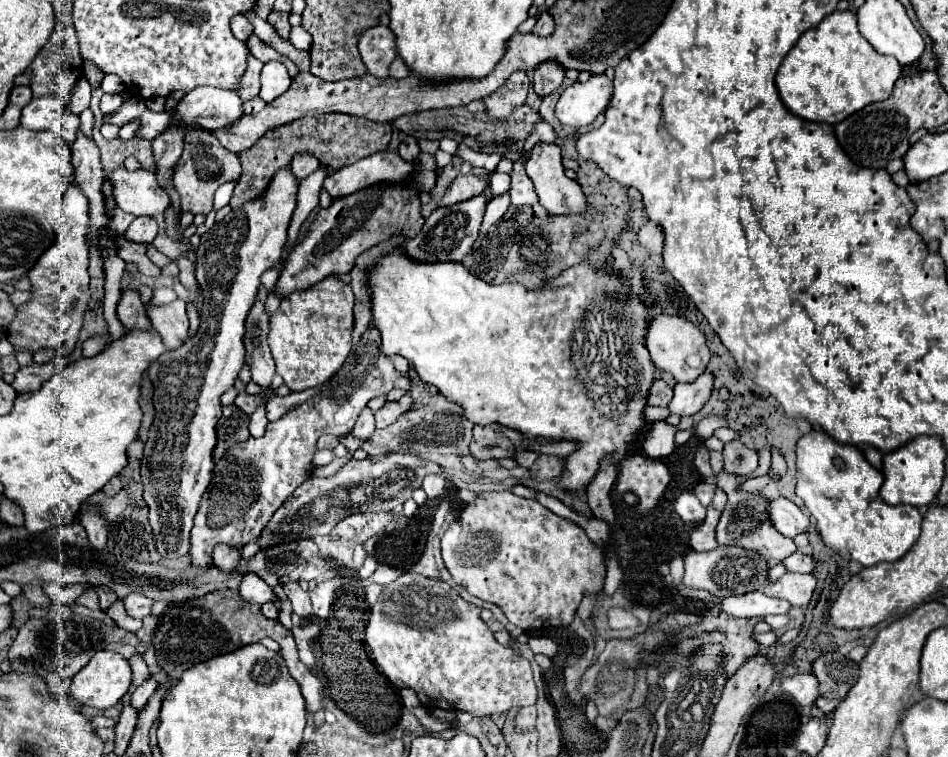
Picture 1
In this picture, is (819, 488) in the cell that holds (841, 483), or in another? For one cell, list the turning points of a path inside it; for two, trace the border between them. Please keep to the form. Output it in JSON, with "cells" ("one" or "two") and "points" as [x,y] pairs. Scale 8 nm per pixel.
{"cells":"one","points":[[830,484]]}

